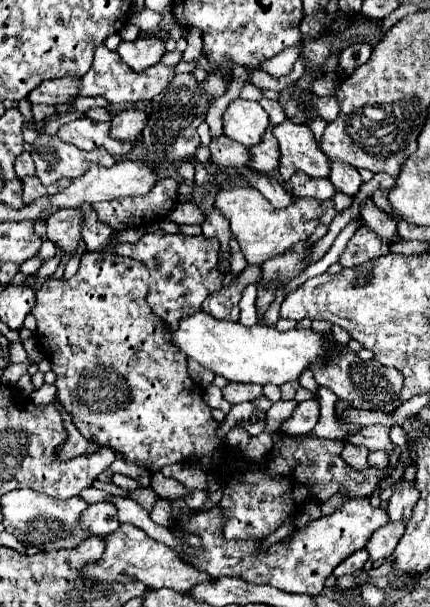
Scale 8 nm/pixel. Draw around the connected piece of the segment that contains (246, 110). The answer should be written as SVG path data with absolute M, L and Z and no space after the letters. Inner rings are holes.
M236 98L224 112L224 134L244 146L260 142L264 130L270 126L268 114L258 102Z

